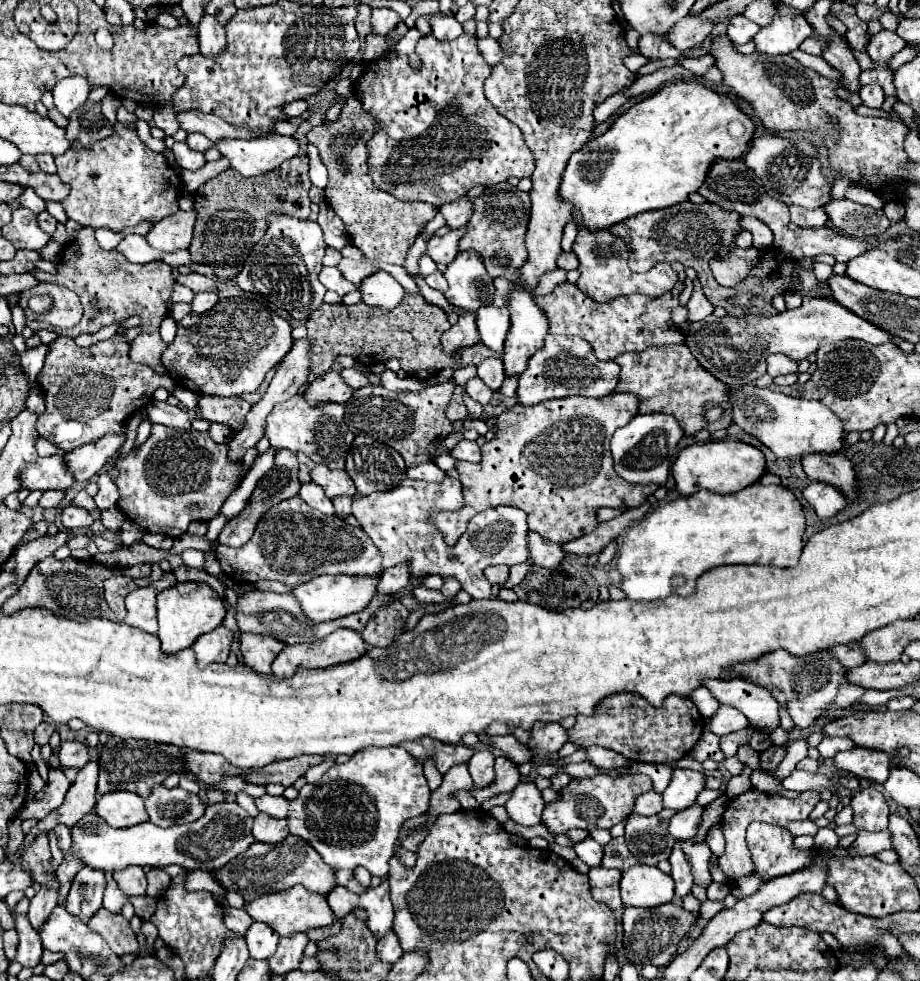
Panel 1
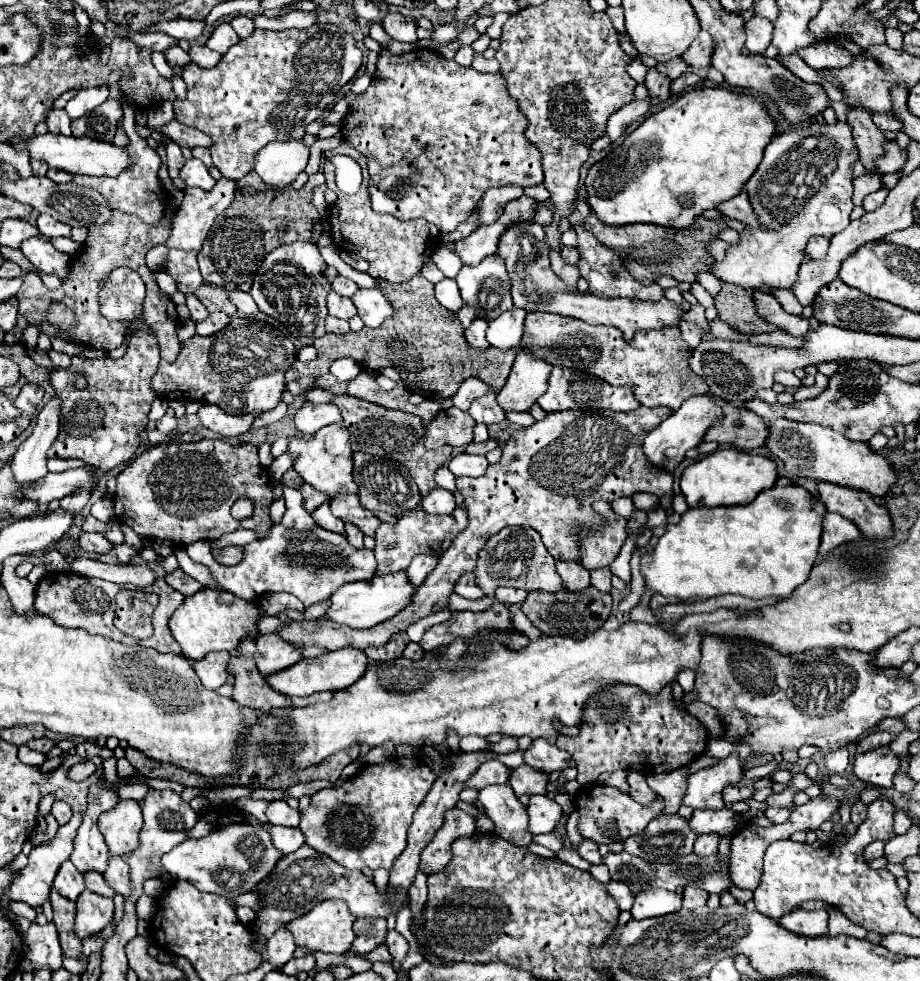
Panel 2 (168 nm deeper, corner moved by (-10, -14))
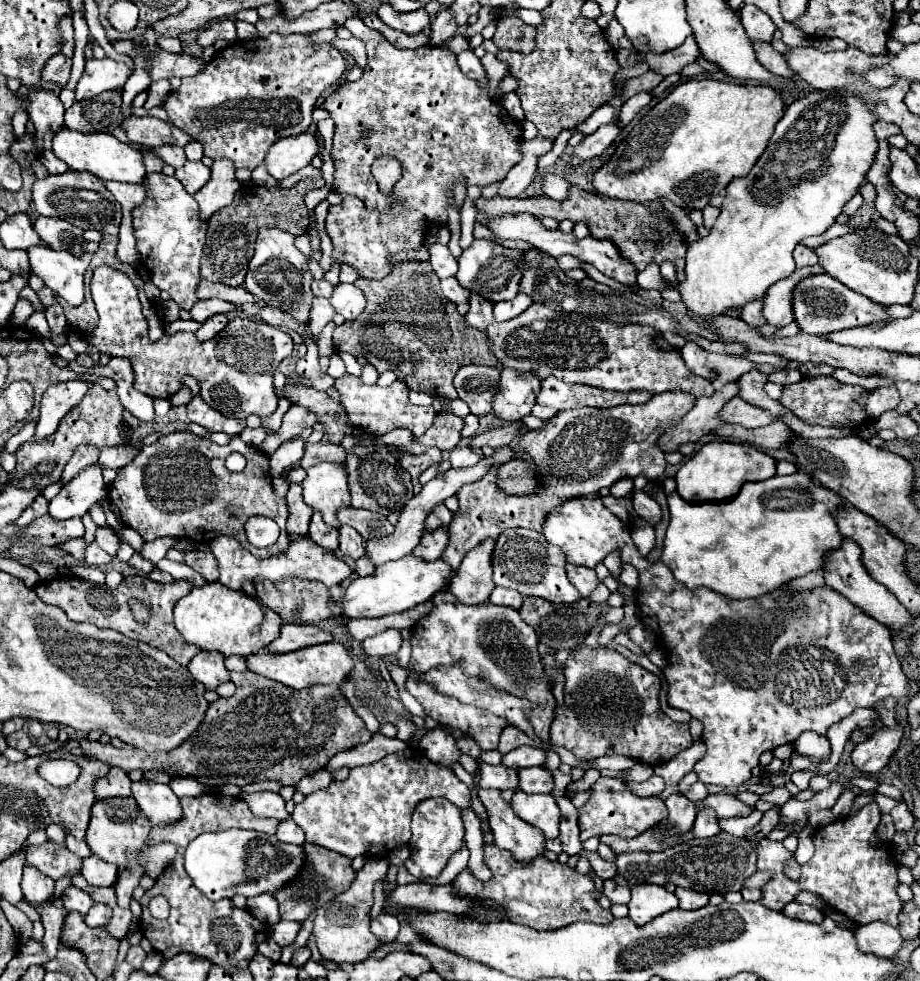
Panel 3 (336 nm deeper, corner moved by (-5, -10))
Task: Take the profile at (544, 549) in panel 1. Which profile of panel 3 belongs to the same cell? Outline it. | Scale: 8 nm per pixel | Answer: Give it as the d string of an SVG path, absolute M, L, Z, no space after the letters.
M565 564L565 572L569 582L581 592L583 598L589 598L589 594L595 590L597 584L597 574L593 568L585 566L575 566L575 564Z

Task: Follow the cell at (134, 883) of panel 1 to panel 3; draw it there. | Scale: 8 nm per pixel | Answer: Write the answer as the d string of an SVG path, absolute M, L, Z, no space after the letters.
M95 854L83 860L83 878L93 886L113 886L113 880L117 880L117 870L117 864L105 862Z

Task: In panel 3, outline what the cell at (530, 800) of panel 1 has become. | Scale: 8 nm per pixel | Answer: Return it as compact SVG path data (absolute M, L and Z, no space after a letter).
M517 790L511 804L513 804L513 810L517 812L517 816L521 816L521 820L541 828L541 832L547 838L557 836L559 808L551 794L525 794L525 792Z

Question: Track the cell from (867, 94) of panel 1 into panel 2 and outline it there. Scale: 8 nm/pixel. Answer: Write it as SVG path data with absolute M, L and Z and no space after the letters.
M874 114L872 116L874 124L880 128L880 130L888 130L888 132L900 132L902 130L902 122L892 118L892 116L882 116L882 114Z

